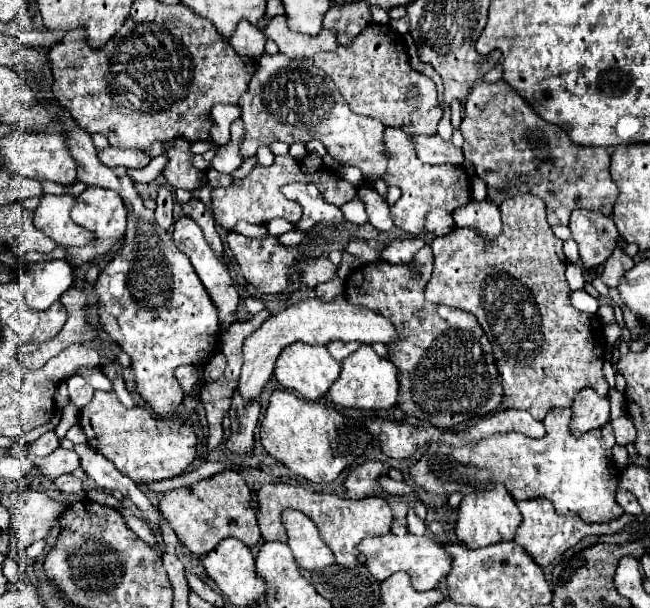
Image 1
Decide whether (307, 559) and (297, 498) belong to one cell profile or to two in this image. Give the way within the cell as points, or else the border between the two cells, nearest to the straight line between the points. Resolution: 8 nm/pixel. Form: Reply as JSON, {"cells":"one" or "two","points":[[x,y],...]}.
{"cells":"two","points":[[287,542],[286,528],[284,523],[282,523],[284,511],[301,511],[318,527],[320,537],[334,552],[336,564]]}

